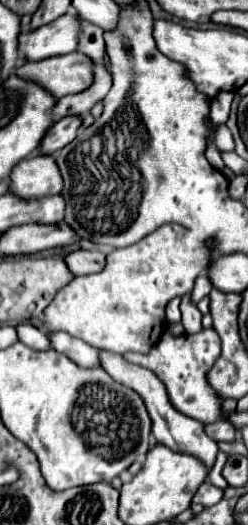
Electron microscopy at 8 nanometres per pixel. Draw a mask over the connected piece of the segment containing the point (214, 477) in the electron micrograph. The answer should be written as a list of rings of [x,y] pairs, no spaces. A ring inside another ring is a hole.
[[[218,452],[218,458],[216,458],[216,462],[214,462],[214,466],[212,466],[210,474],[208,474],[208,482],[214,484],[216,488],[222,488],[222,490],[228,486],[228,482],[222,478],[222,468],[224,468],[224,464],[226,464],[226,454]]]

